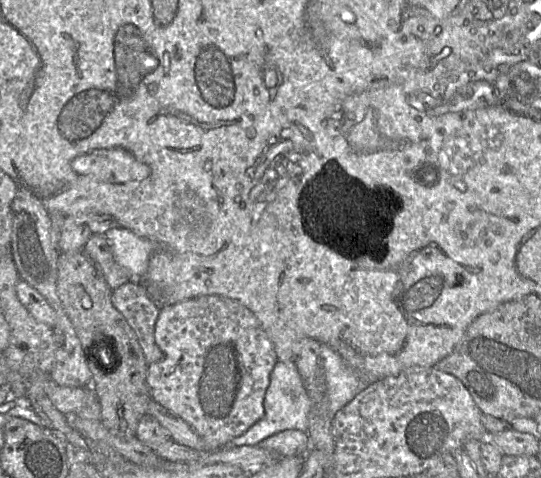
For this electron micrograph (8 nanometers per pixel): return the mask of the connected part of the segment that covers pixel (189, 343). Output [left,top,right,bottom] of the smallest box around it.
[147,295,278,450]

